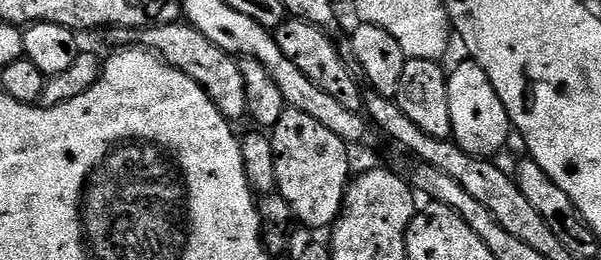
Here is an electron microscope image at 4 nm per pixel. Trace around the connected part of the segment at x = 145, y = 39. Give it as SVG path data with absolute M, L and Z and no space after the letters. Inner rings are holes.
M186 21L170 23L164 27L144 27L138 31L130 27L116 27L110 32L115 45L135 45L146 47L164 59L170 67L185 73L185 77L193 77L197 85L207 90L208 97L217 105L217 109L228 121L248 118L247 102L245 101L245 77L239 68L239 59L225 53L218 45L213 45L205 33L192 27Z

